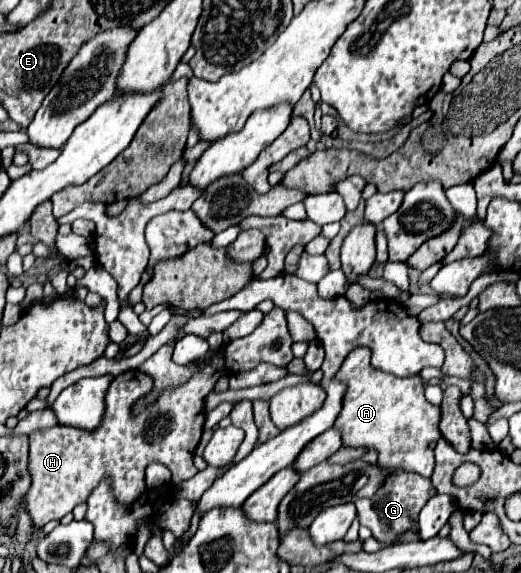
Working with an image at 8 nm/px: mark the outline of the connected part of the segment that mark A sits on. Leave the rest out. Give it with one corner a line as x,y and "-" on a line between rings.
369,347
353,349
349,359
345,359
337,371
337,377
347,385
343,409
333,425
343,433
343,445
375,449
379,453
381,469
407,469
421,473
423,477
431,477
435,469
435,457
429,445
441,437
441,409
433,407
425,399
423,379
419,375
401,379
375,369
371,365

